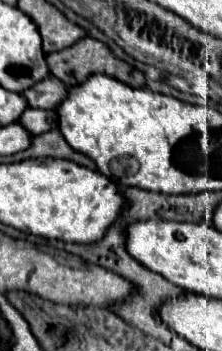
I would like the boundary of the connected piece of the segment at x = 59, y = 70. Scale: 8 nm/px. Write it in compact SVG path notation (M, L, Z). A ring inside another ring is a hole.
M83 38L61 52L49 54L47 66L49 66L49 72L67 86L81 84L83 80L87 80L97 72L117 78L123 84L133 82L131 66L113 58L113 54L93 38Z

